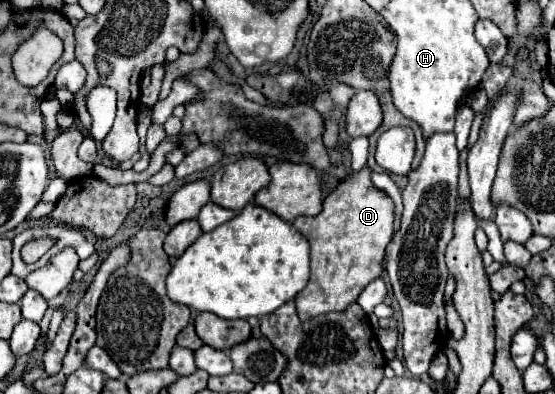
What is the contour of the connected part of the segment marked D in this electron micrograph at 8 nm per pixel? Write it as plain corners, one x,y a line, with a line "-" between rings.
367,166
345,176
325,198
323,210
317,216
299,216
293,222
311,246
311,278
295,298
299,318
343,312
359,298
361,290
369,282
383,274
381,262
395,232
393,222
395,204
383,190
373,186
371,170

